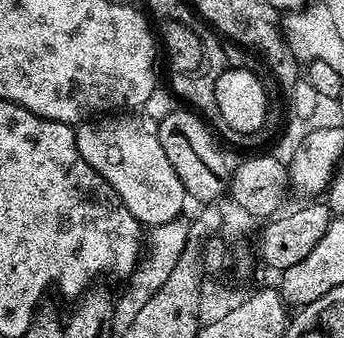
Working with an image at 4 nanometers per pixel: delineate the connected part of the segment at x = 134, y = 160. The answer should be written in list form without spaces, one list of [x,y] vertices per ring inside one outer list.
[[[116,112],[75,127],[79,154],[118,192],[130,214],[148,228],[181,217],[188,202],[185,186],[162,148],[158,126],[143,112]]]

